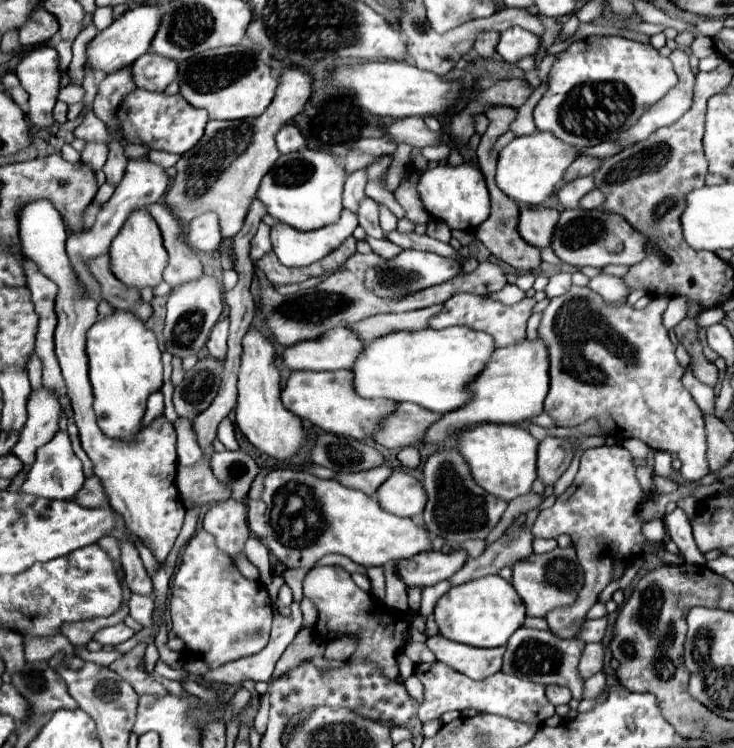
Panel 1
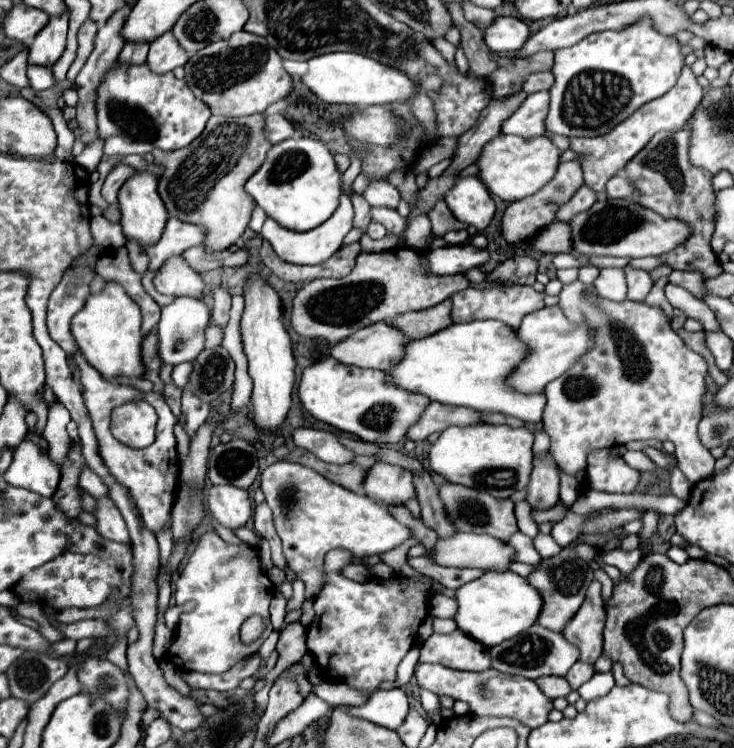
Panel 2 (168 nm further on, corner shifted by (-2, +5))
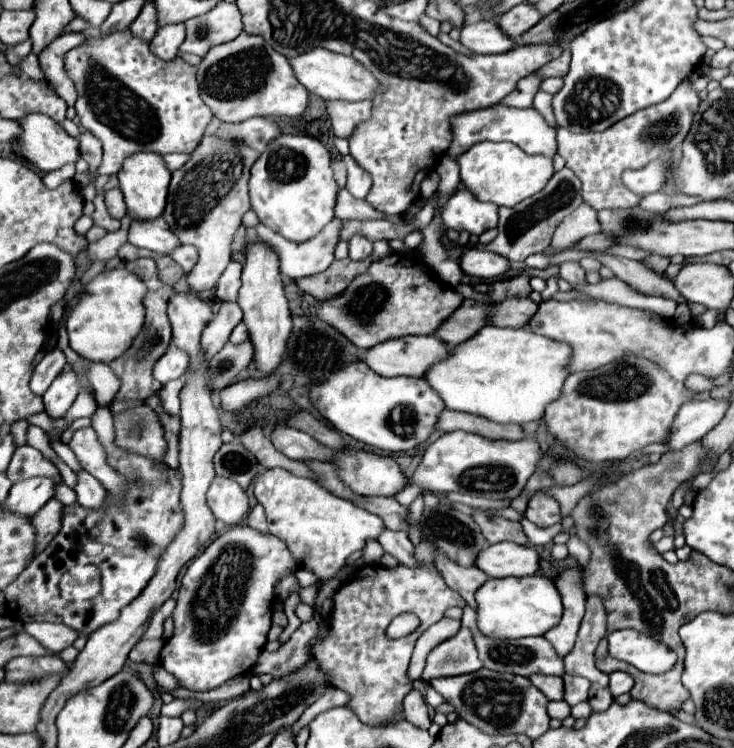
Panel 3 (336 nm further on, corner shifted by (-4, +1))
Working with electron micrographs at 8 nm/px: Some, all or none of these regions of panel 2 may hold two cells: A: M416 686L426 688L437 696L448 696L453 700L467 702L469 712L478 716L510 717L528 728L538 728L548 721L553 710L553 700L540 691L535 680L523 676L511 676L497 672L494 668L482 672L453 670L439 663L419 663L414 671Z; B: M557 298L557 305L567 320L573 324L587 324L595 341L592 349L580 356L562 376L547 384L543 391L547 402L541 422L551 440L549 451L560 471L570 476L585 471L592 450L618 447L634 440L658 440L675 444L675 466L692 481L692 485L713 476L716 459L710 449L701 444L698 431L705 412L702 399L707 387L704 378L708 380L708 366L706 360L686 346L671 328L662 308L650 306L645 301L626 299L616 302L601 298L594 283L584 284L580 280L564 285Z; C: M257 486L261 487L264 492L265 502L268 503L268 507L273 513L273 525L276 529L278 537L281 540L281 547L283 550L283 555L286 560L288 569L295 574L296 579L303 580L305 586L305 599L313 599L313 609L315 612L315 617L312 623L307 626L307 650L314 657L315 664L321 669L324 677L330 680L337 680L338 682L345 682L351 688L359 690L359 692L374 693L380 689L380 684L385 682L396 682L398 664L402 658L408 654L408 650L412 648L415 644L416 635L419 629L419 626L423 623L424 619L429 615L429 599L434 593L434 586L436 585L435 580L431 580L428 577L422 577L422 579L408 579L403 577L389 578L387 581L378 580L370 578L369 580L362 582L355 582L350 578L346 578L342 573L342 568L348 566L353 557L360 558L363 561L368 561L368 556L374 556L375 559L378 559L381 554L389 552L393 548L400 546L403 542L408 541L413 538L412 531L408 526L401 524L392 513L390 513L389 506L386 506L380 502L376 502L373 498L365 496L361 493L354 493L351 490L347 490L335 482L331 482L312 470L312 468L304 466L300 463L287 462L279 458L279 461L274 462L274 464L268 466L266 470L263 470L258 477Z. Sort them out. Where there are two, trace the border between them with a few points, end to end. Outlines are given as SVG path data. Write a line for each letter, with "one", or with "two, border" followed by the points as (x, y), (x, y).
A: one
B: one
C: two, border (353, 556), (343, 548), (332, 548), (324, 556), (322, 581), (313, 598)

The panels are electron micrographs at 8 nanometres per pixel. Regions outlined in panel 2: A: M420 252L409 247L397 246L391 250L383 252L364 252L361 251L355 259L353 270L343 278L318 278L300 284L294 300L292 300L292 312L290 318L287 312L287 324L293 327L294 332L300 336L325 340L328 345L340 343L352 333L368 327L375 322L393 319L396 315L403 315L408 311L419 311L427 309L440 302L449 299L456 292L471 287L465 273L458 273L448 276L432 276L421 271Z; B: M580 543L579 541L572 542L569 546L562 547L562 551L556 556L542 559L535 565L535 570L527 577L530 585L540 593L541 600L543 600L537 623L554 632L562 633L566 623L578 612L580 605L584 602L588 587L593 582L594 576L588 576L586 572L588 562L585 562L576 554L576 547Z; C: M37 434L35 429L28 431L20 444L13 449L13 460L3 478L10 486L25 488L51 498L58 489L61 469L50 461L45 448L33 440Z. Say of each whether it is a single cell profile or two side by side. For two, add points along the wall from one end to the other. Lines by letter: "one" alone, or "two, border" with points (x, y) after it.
A: one
B: one
C: one

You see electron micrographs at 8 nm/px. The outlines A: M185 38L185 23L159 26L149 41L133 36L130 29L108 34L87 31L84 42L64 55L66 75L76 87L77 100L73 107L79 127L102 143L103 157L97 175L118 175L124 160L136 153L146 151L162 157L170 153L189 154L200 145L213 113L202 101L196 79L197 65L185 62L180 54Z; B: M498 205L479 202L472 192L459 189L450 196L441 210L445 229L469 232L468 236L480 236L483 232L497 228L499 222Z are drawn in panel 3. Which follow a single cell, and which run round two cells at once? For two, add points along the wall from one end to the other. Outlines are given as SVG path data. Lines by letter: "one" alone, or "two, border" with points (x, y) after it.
A: two, border (149, 41), (149, 49), (161, 59), (172, 59), (180, 54)
B: one

